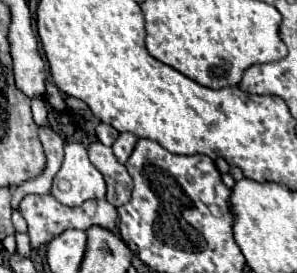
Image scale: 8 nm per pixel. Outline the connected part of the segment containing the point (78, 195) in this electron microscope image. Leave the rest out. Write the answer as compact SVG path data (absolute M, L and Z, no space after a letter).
M65 144L65 160L53 178L51 194L65 206L79 206L93 198L105 198L105 180L89 162L83 144Z

